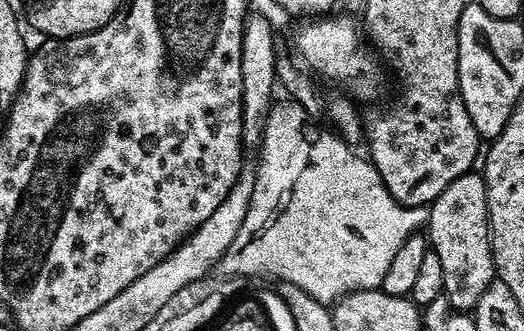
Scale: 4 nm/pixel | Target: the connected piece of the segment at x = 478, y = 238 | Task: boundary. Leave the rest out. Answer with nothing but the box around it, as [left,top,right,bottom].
[428,171,495,311]

